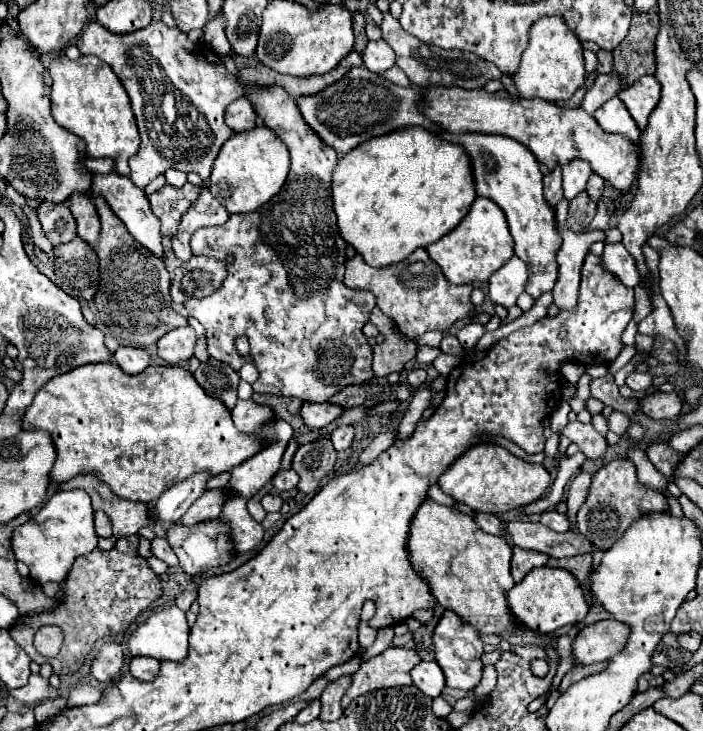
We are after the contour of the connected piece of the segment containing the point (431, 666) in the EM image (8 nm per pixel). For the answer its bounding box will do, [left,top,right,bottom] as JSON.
[410,660,444,698]

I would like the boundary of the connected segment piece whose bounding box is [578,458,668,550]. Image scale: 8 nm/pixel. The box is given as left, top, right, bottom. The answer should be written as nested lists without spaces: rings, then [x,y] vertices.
[[[622,458],[610,460],[598,472],[592,474],[592,484],[588,488],[586,502],[578,510],[578,532],[584,534],[596,548],[608,550],[616,540],[622,538],[626,528],[642,514],[642,512],[662,512],[668,510],[666,498],[644,484],[640,484],[636,476],[636,466]]]

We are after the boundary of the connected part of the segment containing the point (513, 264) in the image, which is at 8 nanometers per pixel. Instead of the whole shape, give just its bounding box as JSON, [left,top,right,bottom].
[488,256,528,308]

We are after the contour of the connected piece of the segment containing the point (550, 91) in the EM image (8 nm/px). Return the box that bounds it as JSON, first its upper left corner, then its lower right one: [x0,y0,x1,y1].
[514,16,584,100]

